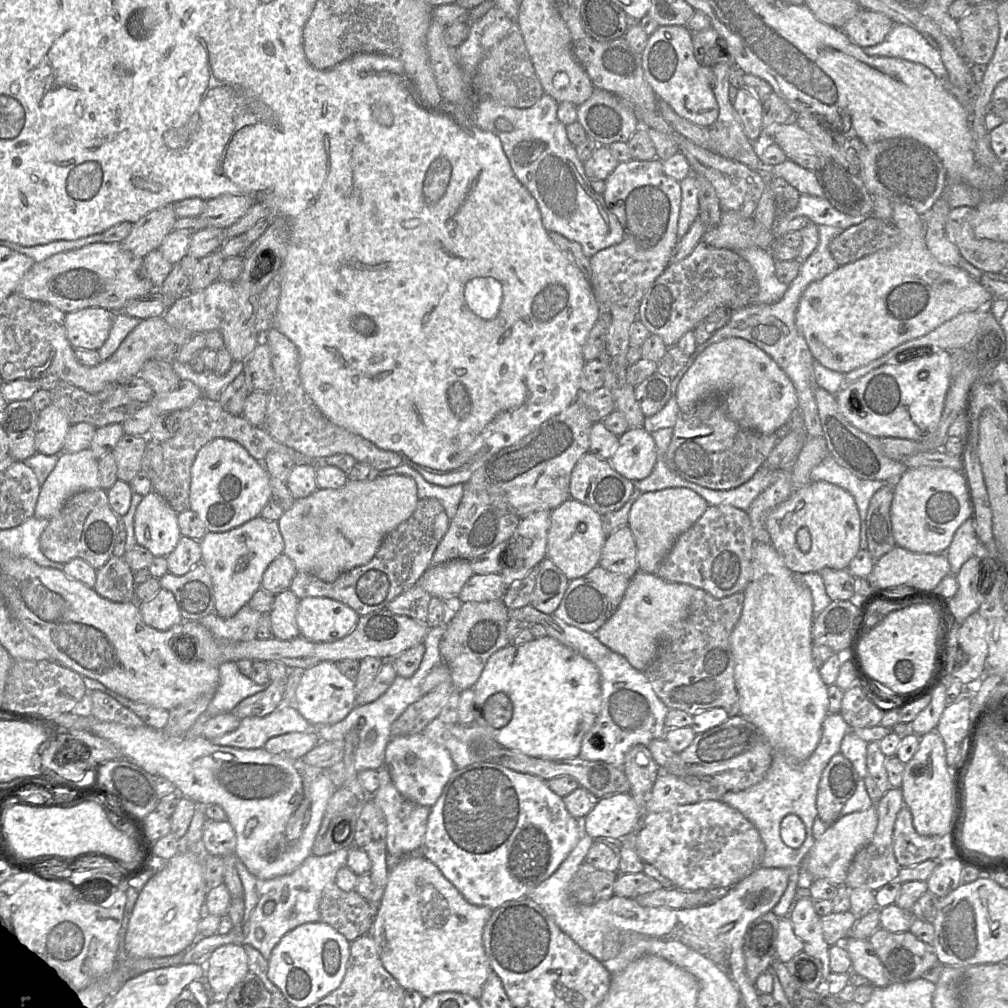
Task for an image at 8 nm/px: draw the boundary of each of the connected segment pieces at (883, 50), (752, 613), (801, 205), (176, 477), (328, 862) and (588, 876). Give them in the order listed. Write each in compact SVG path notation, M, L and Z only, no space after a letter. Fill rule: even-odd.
M895 23L883 42L863 48L868 56L899 58L929 68L939 79L948 78L939 52L915 29Z
M755 541L752 547L751 579L743 594L742 613L730 635L739 715L761 731L774 751L804 761L817 748L822 735L822 723L829 714L828 686L812 659L811 630L814 617L811 591L786 566L771 543Z
M800 194L797 207L784 217L776 219L776 223L791 221L798 216L807 217L817 226L828 225L844 230L863 222L867 218L844 214L834 208L825 197L820 198L808 194Z
M201 397L190 407L174 411L174 413L180 427L173 437L160 443L163 453L163 469L160 476L151 482L153 491L161 495L177 513L190 509L191 468L198 451L216 438L222 437L238 442L255 460L262 463L266 455L272 451L288 455L297 465L323 463L319 462L319 459L307 457L278 442L264 428L253 426L243 415L234 416L228 413L221 407L218 400Z
M343 848L324 856L312 854L291 874L267 880L255 877L237 858L236 869L244 890L244 917L241 926L233 927L225 935L217 933L210 937L198 937L189 949L184 950L186 952L181 964L206 965L212 953L226 944L250 945L269 961L272 950L284 935L302 924L320 921L319 903L321 896L327 887L335 885L337 872L347 866L348 852L349 848ZM268 901L275 903L274 911L270 915L263 912L263 906ZM257 928L262 928L265 932L262 940L258 940L255 936Z
M582 863L570 880L567 897L576 906L590 906L614 895L614 883L617 874L594 868Z

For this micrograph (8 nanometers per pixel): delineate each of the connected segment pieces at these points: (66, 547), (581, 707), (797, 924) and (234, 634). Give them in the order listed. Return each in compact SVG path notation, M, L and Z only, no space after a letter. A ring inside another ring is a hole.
M102 488L85 490L72 495L50 520L40 537L40 549L51 561L66 564L74 558L81 558L96 570L104 566L113 556L113 549L120 529L120 517L109 505L108 494Z
M549 635L534 638L521 645L511 643L496 651L488 659L473 689L476 724L484 727L501 746L547 760L579 756L582 740L599 715L602 702L598 668Z
M811 897L798 898L789 909L789 919L797 938L803 944L803 952L818 959L822 965L823 982L831 973L829 968L829 945L826 943L815 913Z
M246 604L230 618L222 618L213 612L201 618L199 622L208 628L217 639L240 642L256 638L261 617L262 613Z

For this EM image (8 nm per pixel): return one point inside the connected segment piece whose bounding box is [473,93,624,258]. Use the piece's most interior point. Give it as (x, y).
(542, 158)

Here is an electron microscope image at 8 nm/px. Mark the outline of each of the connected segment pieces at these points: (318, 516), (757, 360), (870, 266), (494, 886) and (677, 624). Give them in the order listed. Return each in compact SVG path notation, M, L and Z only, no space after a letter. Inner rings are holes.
M405 475L377 477L371 481L348 480L344 486L338 489L318 488L308 497L295 500L293 506L287 511L284 511L283 515L278 520L279 529L284 540L283 553L292 560L297 571L310 573L327 583L334 582L343 573L348 572L358 566L366 565L367 563L369 563L377 553L385 537L414 513L417 507L418 500L417 485L415 480Z
M726 338L705 349L678 384L680 412L689 412L701 401L722 395L728 415L742 428L763 434L777 432L798 408L795 387L786 373L763 350L748 340Z
M910 205L893 207L892 224L900 233L899 242L890 248L869 254L839 266L821 280L812 282L803 292L796 311L796 326L813 358L824 367L846 374L885 355L894 347L926 335L963 312L979 311L993 300L978 278L959 266L939 263L927 248L924 219Z
M477 762L454 771L437 802L431 807L421 855L432 862L470 904L495 910L506 902L528 897L543 881L548 879L566 859L578 843L583 832L581 819L576 819L567 810L563 798L555 794L547 782L535 775L521 773L495 762Z
M638 570L630 579L617 610L594 634L602 644L644 672L656 656L659 641L677 639L683 634L683 620L695 589L689 584L665 581L656 574Z

